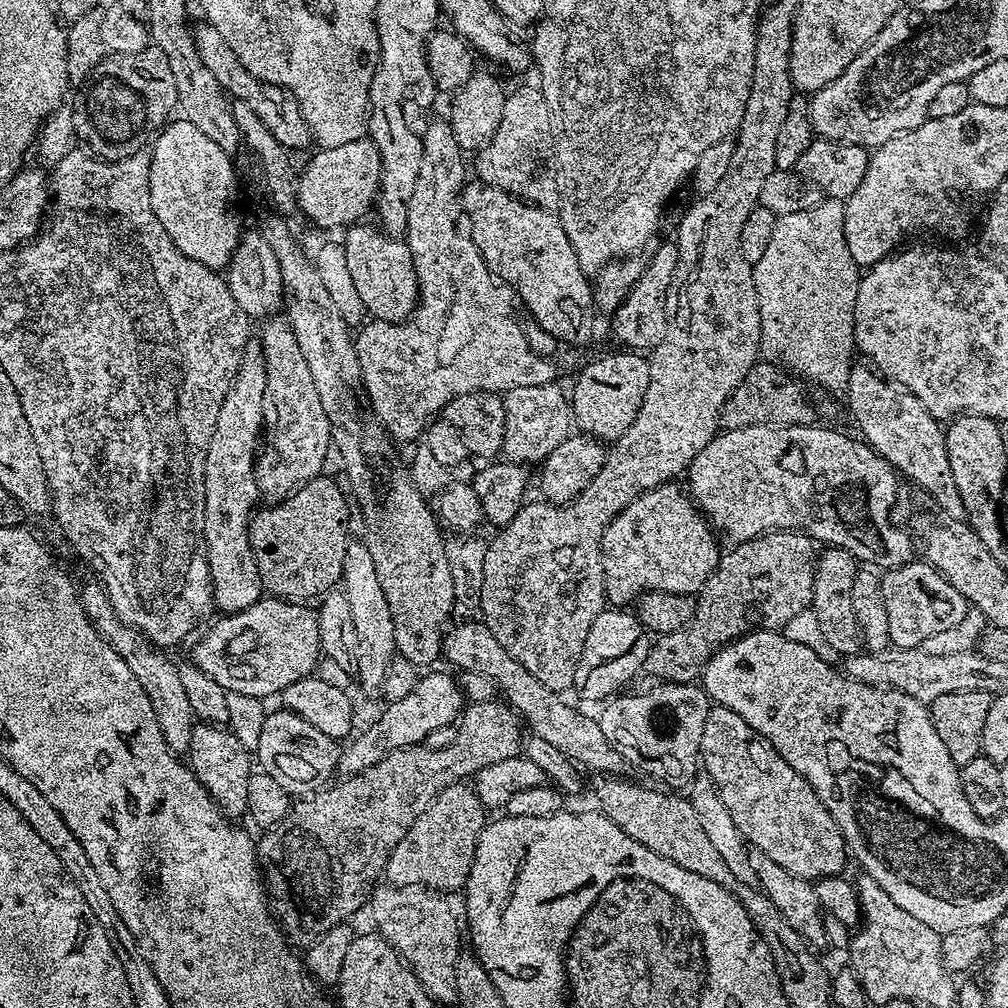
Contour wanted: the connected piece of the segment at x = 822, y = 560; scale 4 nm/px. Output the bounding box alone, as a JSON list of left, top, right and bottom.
[810,547,861,657]

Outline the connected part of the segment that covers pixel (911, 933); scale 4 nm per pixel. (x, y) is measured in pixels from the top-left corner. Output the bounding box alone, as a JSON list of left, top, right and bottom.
[848,874,958,1005]

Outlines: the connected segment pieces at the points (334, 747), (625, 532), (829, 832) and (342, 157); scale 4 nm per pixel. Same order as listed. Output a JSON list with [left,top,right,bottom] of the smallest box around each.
[[254,710,340,784],[600,482,722,606],[699,706,846,882],[296,138,382,229]]

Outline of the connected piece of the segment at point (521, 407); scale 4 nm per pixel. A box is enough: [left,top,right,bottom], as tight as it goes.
[503,383,574,462]

